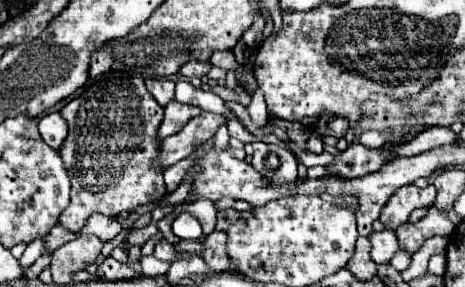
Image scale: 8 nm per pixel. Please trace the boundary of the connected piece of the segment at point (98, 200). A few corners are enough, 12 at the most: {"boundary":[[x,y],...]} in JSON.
{"boundary":[[141,77],[93,83],[61,109],[79,233],[93,211],[167,193],[153,167],[163,107]]}

